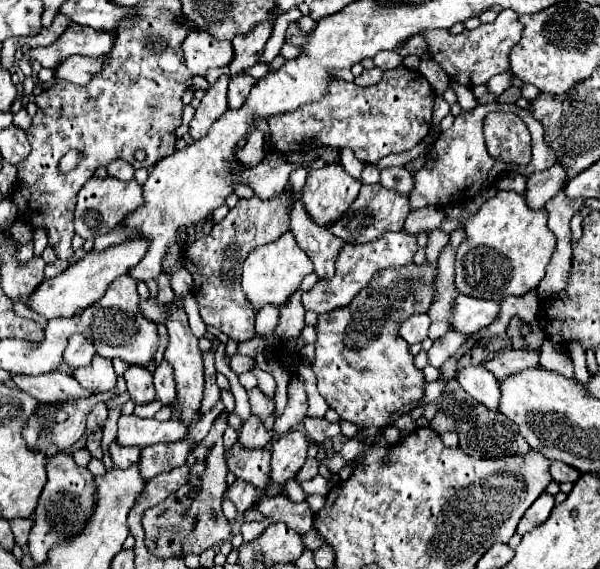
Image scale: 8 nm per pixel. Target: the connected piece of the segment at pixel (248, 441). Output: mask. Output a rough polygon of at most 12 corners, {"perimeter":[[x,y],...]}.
{"perimeter":[[251,414],[241,432],[243,448],[263,448],[277,436]]}

